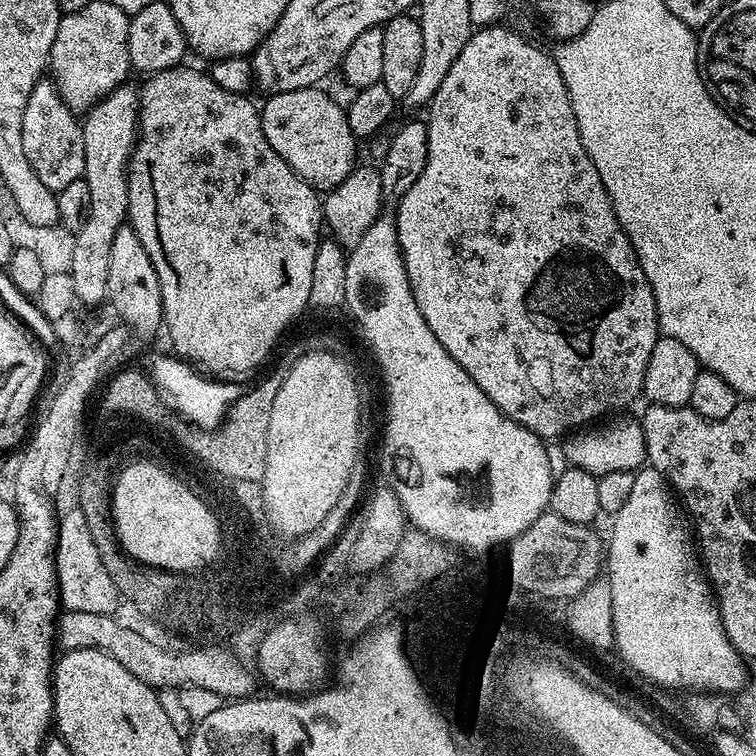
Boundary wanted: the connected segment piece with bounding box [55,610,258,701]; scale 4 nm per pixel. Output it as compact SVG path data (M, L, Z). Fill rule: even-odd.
M64 610L58 616L55 643L59 647L61 644L61 649L64 652L102 650L102 654L110 654L110 658L114 658L114 662L119 662L124 669L130 670L130 674L134 674L134 678L138 678L138 682L146 682L146 686L157 690L165 688L181 690L187 686L201 687L204 690L213 691L214 694L227 698L229 701L243 700L257 695L258 672L248 672L248 668L240 668L240 664L236 664L236 660L232 660L232 656L224 656L224 652L204 652L200 646L193 646L189 652L171 652L170 649L155 644L146 633L147 631L144 630L130 630L129 627L121 627L106 613L90 614L89 611L68 612Z

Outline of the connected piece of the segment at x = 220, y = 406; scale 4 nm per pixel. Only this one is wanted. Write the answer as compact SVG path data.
M156 352L146 360L147 376L160 393L162 401L173 413L176 413L187 423L205 429L214 429L219 426L224 421L230 405L245 394L245 385L242 386L234 382L216 382L214 380L217 379L206 377L212 379L208 380L202 376L203 373L197 371L187 361L175 355L166 354Z

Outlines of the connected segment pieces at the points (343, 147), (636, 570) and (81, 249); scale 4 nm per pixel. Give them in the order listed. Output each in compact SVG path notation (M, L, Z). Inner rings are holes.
M313 86L271 93L260 108L260 121L266 142L278 150L294 174L317 190L331 190L338 187L357 167L358 137L350 130L348 114L342 104L322 89Z
M651 466L641 467L639 471L636 472L634 487L630 489L630 499L626 502L626 506L622 506L622 510L618 510L614 513L613 520L616 521L612 524L612 537L609 538L608 536L606 540L606 577L613 595L614 648L615 651L620 651L621 658L625 660L623 663L627 665L637 677L642 678L642 676L645 676L646 679L653 680L656 686L659 686L661 689L691 690L711 694L720 694L717 692L739 693L746 684L746 678L744 678L744 664L746 665L746 660L745 657L737 652L736 647L730 642L730 638L722 626L720 606L716 599L715 591L706 575L705 569L702 567L702 560L698 555L698 544L694 539L693 529L690 527L681 505L678 503L678 497L672 485L664 479L663 474L658 470L654 470Z
M128 87L115 88L82 116L82 179L90 186L90 218L86 218L82 230L74 234L74 252L67 270L72 275L74 294L81 305L105 303L110 246L114 246L114 234L125 223L128 214L128 162L138 143L140 126L140 93L135 87Z

